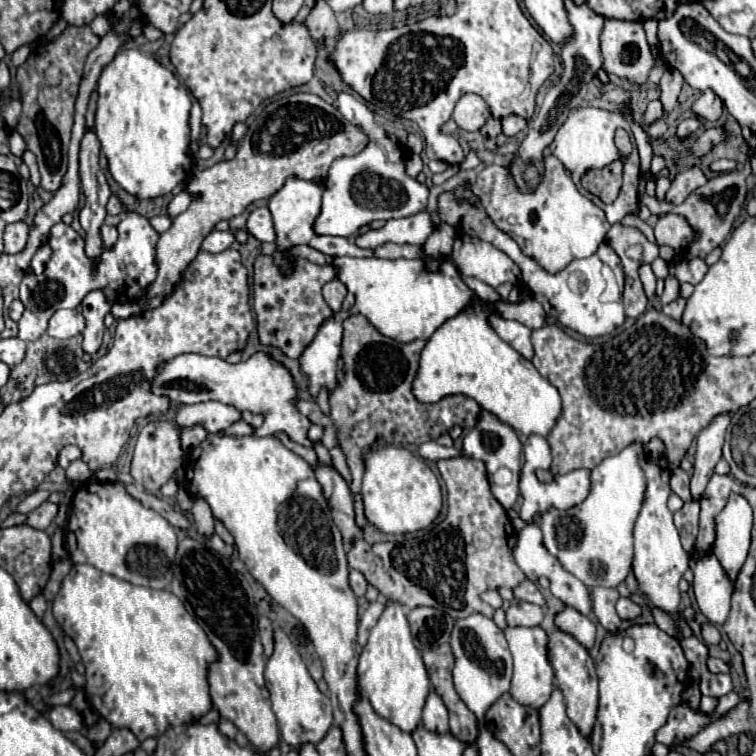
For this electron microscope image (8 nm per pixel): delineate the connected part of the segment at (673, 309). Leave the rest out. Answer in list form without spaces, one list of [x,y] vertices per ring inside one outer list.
[[[676,298],[676,300],[670,302],[670,304],[662,304],[662,312],[668,314],[670,318],[680,320],[680,318],[682,318],[682,312],[684,312],[684,306],[686,306],[686,300],[684,300],[684,298]]]

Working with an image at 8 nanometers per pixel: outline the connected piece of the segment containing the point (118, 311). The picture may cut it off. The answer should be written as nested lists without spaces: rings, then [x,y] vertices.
[[[126,302],[126,304],[114,304],[112,306],[112,314],[114,318],[130,318],[134,314],[140,314],[140,306],[136,302]]]

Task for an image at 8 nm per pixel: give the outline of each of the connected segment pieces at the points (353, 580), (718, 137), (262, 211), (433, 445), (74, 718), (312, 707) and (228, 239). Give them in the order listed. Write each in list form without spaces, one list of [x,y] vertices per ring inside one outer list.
[[[350,570],[350,586],[352,586],[354,594],[362,598],[362,596],[364,596],[364,592],[366,592],[368,582],[366,582],[366,578],[364,578],[358,570]]]
[[[708,128],[702,132],[702,136],[698,136],[698,140],[694,142],[694,154],[702,156],[706,152],[710,152],[710,148],[718,142],[722,142],[728,136],[728,132],[724,128]]]
[[[266,206],[254,208],[248,216],[248,232],[252,236],[256,236],[260,242],[274,242],[276,234],[274,234],[274,224],[272,224],[272,216],[270,210]]]
[[[424,442],[420,444],[418,448],[418,454],[424,458],[424,460],[430,460],[430,462],[438,462],[442,458],[454,458],[458,456],[460,452],[456,448],[446,448],[446,446],[440,446],[438,442]]]
[[[54,706],[48,712],[48,720],[52,722],[52,726],[56,726],[56,730],[60,732],[70,732],[70,730],[82,730],[84,722],[80,712],[72,710],[70,706]]]
[[[274,628],[274,652],[266,662],[264,678],[270,692],[272,710],[278,718],[282,740],[288,742],[292,748],[298,748],[304,742],[320,742],[332,726],[330,698],[318,690],[316,682],[308,674],[306,664],[302,662],[300,654],[282,628]]]
[[[212,230],[202,242],[202,250],[210,252],[210,254],[218,254],[218,252],[224,252],[226,248],[230,248],[232,242],[234,242],[234,234],[230,230],[228,232]]]

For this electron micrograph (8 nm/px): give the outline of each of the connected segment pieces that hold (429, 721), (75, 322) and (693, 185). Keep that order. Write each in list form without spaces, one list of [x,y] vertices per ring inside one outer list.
[[[432,690],[428,700],[426,700],[426,706],[424,706],[424,712],[422,712],[422,724],[426,730],[436,730],[438,734],[448,734],[448,710],[442,702],[442,698]]]
[[[56,310],[48,326],[48,334],[54,338],[72,338],[82,330],[84,330],[84,316],[78,310]]]
[[[692,166],[692,168],[684,170],[684,172],[678,172],[678,174],[674,176],[674,180],[672,180],[672,186],[670,186],[668,194],[666,194],[666,202],[682,204],[684,198],[686,198],[692,190],[700,188],[706,180],[708,180],[708,178],[704,176],[704,172],[702,172],[698,166]]]

